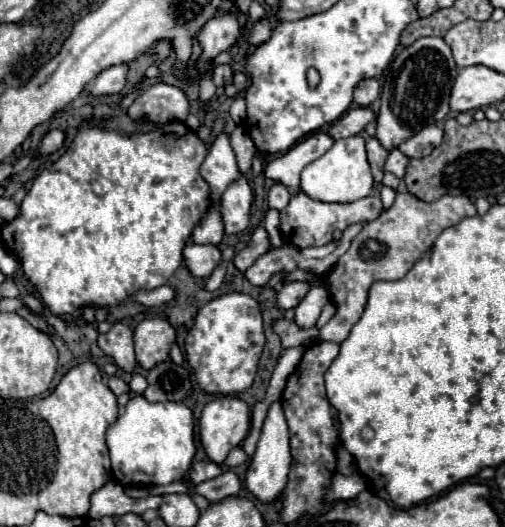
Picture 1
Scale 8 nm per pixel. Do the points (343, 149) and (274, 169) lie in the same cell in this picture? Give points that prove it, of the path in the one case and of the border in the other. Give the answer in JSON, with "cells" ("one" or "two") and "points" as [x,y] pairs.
{"cells":"two","points":[[300,188],[300,176],[303,169],[309,163],[316,161],[321,155],[324,155],[333,146],[335,140]]}

